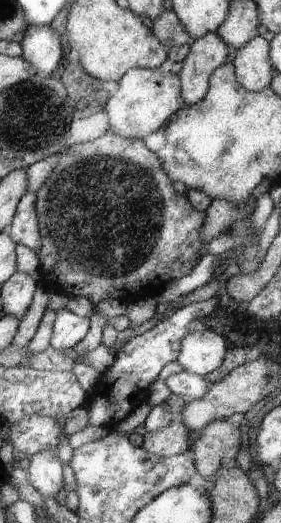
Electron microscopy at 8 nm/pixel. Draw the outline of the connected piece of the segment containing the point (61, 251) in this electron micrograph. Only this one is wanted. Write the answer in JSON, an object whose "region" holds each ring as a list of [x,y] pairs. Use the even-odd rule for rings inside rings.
{"region":[[[102,134],[100,138],[96,138],[92,142],[72,144],[60,154],[60,158],[56,158],[56,164],[50,172],[50,178],[46,178],[46,182],[34,194],[36,194],[34,206],[36,206],[36,216],[38,216],[38,232],[40,232],[40,248],[36,252],[38,262],[40,262],[40,282],[50,292],[62,292],[68,298],[84,296],[84,298],[88,298],[88,302],[92,306],[96,306],[98,302],[102,302],[106,298],[128,304],[128,302],[134,302],[136,298],[158,296],[160,290],[166,286],[166,282],[172,282],[176,278],[186,276],[194,268],[194,264],[200,260],[198,252],[204,244],[200,240],[200,226],[204,222],[206,212],[194,210],[190,206],[190,202],[186,200],[186,194],[178,194],[174,190],[174,184],[170,182],[170,178],[162,170],[162,162],[158,160],[158,156],[154,152],[150,152],[150,148],[146,148],[146,144],[142,140],[128,140],[128,138],[120,138],[114,134]]]}

